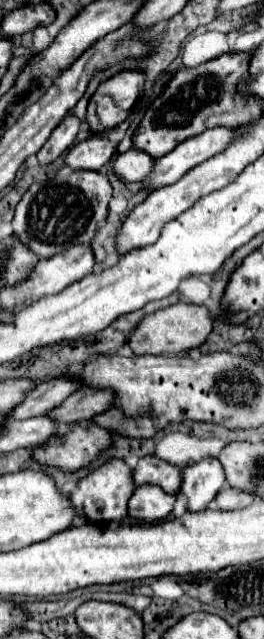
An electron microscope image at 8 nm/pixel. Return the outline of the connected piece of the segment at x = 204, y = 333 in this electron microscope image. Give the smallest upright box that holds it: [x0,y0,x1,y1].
[128,302,212,356]

